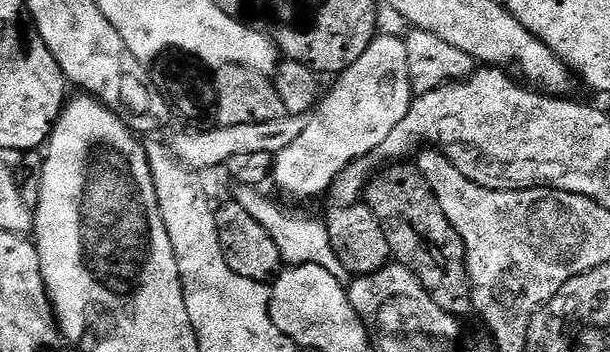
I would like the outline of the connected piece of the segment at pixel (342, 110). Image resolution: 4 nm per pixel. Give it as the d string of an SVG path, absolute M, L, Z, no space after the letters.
M376 34L369 49L365 51L349 67L340 72L331 95L324 94L318 102L314 113L308 118L308 125L301 132L301 137L293 145L282 149L274 156L273 183L280 187L287 195L295 199L311 199L314 195L326 196L336 177L340 175L354 160L370 156L379 149L381 142L392 133L405 119L408 109L411 108L413 92L408 77L408 49L402 38L395 35Z

